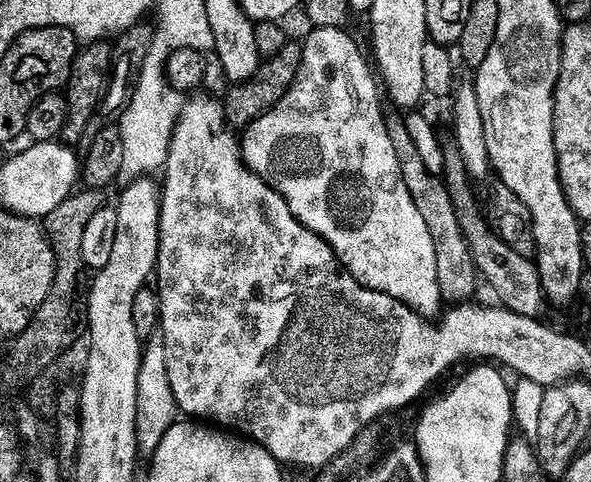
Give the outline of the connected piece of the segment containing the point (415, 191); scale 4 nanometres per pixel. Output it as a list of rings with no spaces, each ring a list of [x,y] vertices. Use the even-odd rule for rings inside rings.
[[[389,119],[388,133],[390,142],[394,142],[398,162],[402,166],[402,178],[406,182],[406,190],[410,190],[410,198],[414,198],[414,206],[418,206],[418,214],[422,214],[422,218],[426,221],[426,230],[430,230],[430,238],[434,238],[434,254],[438,258],[438,286],[441,293],[445,297],[449,296],[452,302],[467,301],[476,292],[478,269],[470,246],[462,234],[462,226],[458,222],[454,202],[448,193],[448,185],[441,177],[435,176],[426,168],[403,119]]]

